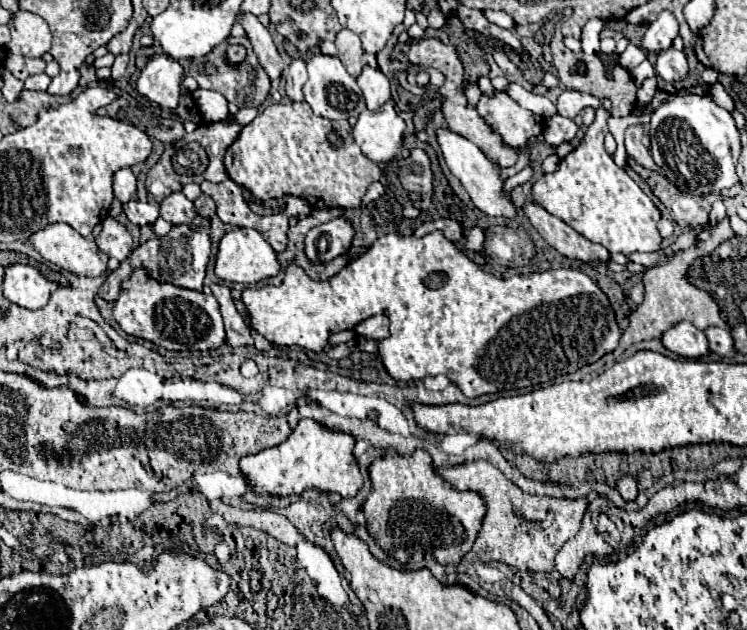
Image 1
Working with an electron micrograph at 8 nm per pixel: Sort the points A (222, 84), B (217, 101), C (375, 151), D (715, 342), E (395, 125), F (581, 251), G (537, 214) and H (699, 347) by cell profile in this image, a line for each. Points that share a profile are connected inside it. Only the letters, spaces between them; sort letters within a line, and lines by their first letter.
A
B
C E
D
F G
H

